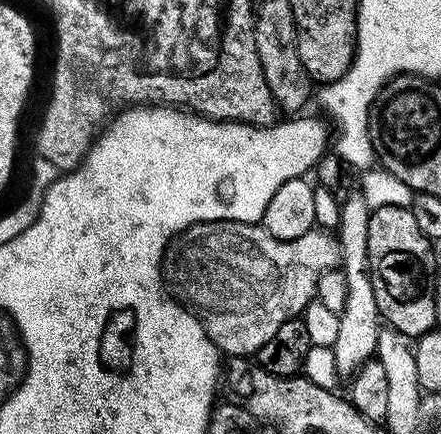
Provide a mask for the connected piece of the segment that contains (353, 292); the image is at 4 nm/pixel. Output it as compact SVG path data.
M362 195L348 196L341 205L341 219L337 236L341 248L341 268L347 284L347 299L343 302L339 313L339 330L337 343L333 346L335 362L340 378L351 379L366 361L376 356L379 347L379 330L381 318L377 299L373 295L371 270L367 264L367 248L369 247L369 219L372 208L367 205Z

